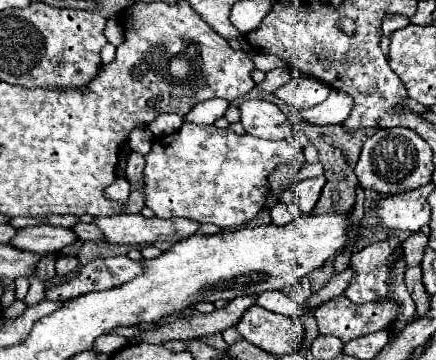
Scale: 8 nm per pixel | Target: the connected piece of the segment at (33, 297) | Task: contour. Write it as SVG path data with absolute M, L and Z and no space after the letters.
M31 272L31 274L27 276L27 280L29 280L31 288L29 288L29 294L25 296L25 304L37 304L39 300L43 300L43 290L45 290L45 284L37 278L37 274L35 274L35 272Z

